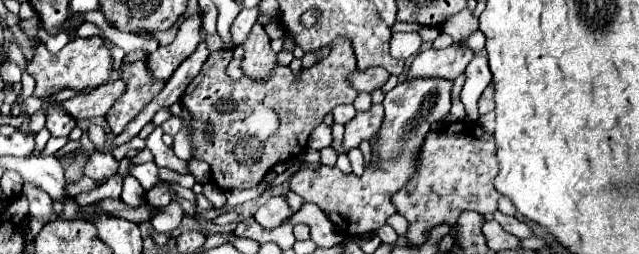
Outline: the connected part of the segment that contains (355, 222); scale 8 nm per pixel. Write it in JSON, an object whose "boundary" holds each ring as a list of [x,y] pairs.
{"boundary":[[[419,77],[413,81],[403,81],[391,91],[385,93],[385,119],[379,131],[379,137],[373,141],[373,153],[381,155],[381,167],[367,167],[361,177],[345,175],[337,167],[321,165],[317,171],[301,169],[297,171],[291,181],[289,189],[301,195],[307,201],[317,203],[323,213],[333,221],[333,225],[345,237],[357,237],[363,233],[377,231],[385,225],[385,219],[395,213],[393,203],[389,197],[409,181],[413,175],[413,161],[417,159],[417,149],[429,133],[431,123],[443,119],[451,109],[451,87],[453,81],[437,79],[437,77]]]}

